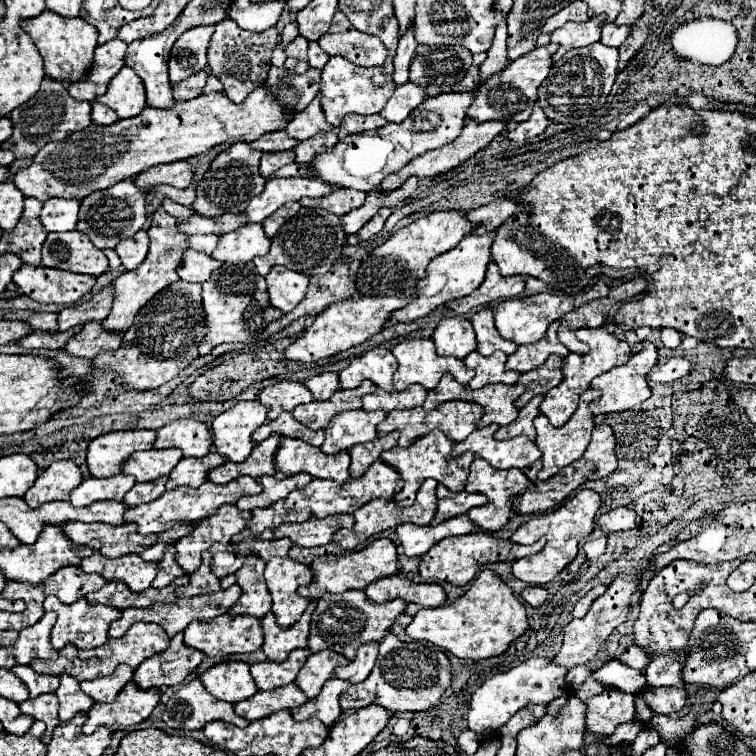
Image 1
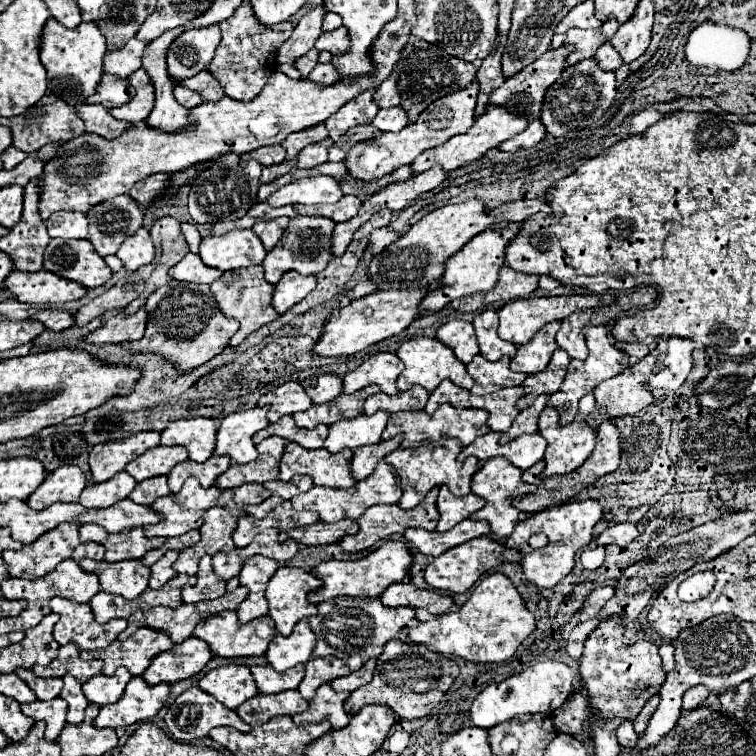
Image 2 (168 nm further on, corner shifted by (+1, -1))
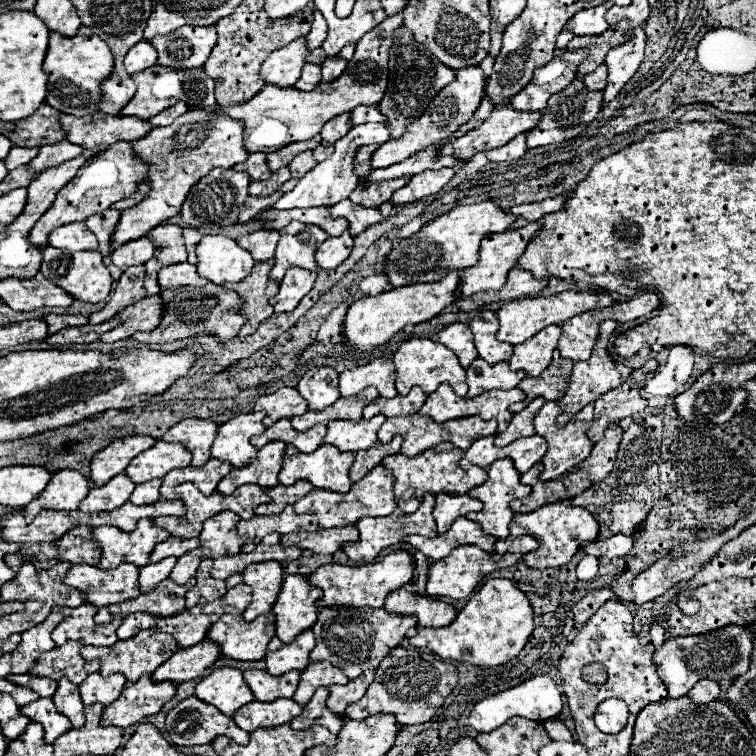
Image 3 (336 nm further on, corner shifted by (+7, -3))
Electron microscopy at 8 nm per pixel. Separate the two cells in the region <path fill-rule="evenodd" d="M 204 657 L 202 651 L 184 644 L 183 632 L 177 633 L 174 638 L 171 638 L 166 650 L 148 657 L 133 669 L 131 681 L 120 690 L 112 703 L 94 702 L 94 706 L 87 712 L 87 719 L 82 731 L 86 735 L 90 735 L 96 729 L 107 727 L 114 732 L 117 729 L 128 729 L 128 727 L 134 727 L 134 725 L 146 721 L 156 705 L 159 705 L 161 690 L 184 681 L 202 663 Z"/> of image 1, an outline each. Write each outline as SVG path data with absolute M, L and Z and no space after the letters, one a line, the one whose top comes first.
M183 632L171 638L169 646L162 653L145 659L133 669L132 682L144 691L165 689L181 683L202 663L204 653L184 644Z
M132 680L120 690L112 703L96 703L87 712L87 719L82 727L86 735L96 729L107 727L111 732L117 729L128 729L146 721L159 705L161 690L148 689L144 691Z

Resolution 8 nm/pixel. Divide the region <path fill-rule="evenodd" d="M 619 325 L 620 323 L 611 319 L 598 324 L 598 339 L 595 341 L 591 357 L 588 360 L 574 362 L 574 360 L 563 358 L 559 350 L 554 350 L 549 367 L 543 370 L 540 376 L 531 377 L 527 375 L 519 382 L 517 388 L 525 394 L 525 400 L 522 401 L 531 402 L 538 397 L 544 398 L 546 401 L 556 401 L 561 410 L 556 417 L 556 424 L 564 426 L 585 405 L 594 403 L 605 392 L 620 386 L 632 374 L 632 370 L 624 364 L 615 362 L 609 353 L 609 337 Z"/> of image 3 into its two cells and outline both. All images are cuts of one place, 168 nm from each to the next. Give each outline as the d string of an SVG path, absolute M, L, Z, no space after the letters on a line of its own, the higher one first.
M611 319L604 320L598 324L598 339L596 339L594 348L592 348L591 357L588 360L574 362L571 375L568 379L567 392L565 392L565 395L560 400L556 401L561 410L556 417L557 425L564 426L564 424L570 422L574 414L582 410L585 405L594 403L605 392L617 388L632 374L631 368L615 362L609 353L609 337L619 325L620 323Z
M554 350L549 367L540 376L525 376L517 388L525 394L523 402L531 402L534 398L546 401L560 400L567 392L568 379L571 375L574 360L563 358L559 350Z

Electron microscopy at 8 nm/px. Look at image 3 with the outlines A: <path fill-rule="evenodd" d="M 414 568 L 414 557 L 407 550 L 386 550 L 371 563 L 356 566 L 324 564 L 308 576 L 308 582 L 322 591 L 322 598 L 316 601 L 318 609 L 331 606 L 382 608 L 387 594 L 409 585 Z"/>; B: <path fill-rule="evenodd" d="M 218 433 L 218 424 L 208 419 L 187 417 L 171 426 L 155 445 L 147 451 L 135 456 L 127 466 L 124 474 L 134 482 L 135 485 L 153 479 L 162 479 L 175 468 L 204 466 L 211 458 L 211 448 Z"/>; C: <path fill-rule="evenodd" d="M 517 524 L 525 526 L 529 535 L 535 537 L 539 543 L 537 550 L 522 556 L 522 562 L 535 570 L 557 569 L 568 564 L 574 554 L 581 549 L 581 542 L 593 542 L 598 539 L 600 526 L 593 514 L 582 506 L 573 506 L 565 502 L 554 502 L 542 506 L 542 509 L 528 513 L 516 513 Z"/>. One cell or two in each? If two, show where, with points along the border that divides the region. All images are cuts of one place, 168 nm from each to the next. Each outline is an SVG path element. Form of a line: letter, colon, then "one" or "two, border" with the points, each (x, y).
A: one
B: two, border (160, 440), (180, 443), (191, 454), (192, 464)
C: one

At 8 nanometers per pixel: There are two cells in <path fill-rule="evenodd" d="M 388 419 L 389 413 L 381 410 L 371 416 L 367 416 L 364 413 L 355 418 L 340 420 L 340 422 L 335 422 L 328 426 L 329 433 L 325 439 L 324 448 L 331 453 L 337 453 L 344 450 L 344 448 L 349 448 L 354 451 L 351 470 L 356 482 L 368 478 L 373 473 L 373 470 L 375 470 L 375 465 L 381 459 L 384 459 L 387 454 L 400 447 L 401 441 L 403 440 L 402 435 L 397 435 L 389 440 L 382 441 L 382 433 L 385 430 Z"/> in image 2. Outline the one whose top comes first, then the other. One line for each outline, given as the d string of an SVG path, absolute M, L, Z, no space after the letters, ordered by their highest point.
M381 410L371 416L364 413L335 422L328 426L329 433L324 448L331 453L337 453L344 448L354 451L360 446L382 442L382 433L388 419L389 413Z
M397 435L389 440L378 442L377 444L360 446L354 449L351 462L353 478L356 482L365 480L375 470L375 465L384 459L391 451L400 447L402 435Z

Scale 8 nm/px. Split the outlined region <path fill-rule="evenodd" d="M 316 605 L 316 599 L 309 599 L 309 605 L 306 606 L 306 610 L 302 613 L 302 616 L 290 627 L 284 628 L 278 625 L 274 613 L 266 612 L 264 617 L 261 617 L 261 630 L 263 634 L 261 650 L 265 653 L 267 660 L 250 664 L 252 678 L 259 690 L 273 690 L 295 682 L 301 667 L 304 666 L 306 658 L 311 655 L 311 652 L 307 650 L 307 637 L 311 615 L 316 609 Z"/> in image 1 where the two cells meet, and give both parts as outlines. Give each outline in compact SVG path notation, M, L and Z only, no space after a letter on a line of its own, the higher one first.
M309 599L309 605L302 616L290 627L281 627L276 622L274 613L266 612L261 617L263 643L261 650L267 660L280 663L288 658L293 649L307 648L307 637L311 623L311 615L316 609L317 600Z
M307 648L293 649L280 663L263 660L250 664L250 672L259 690L268 691L295 682L306 658L311 655Z

